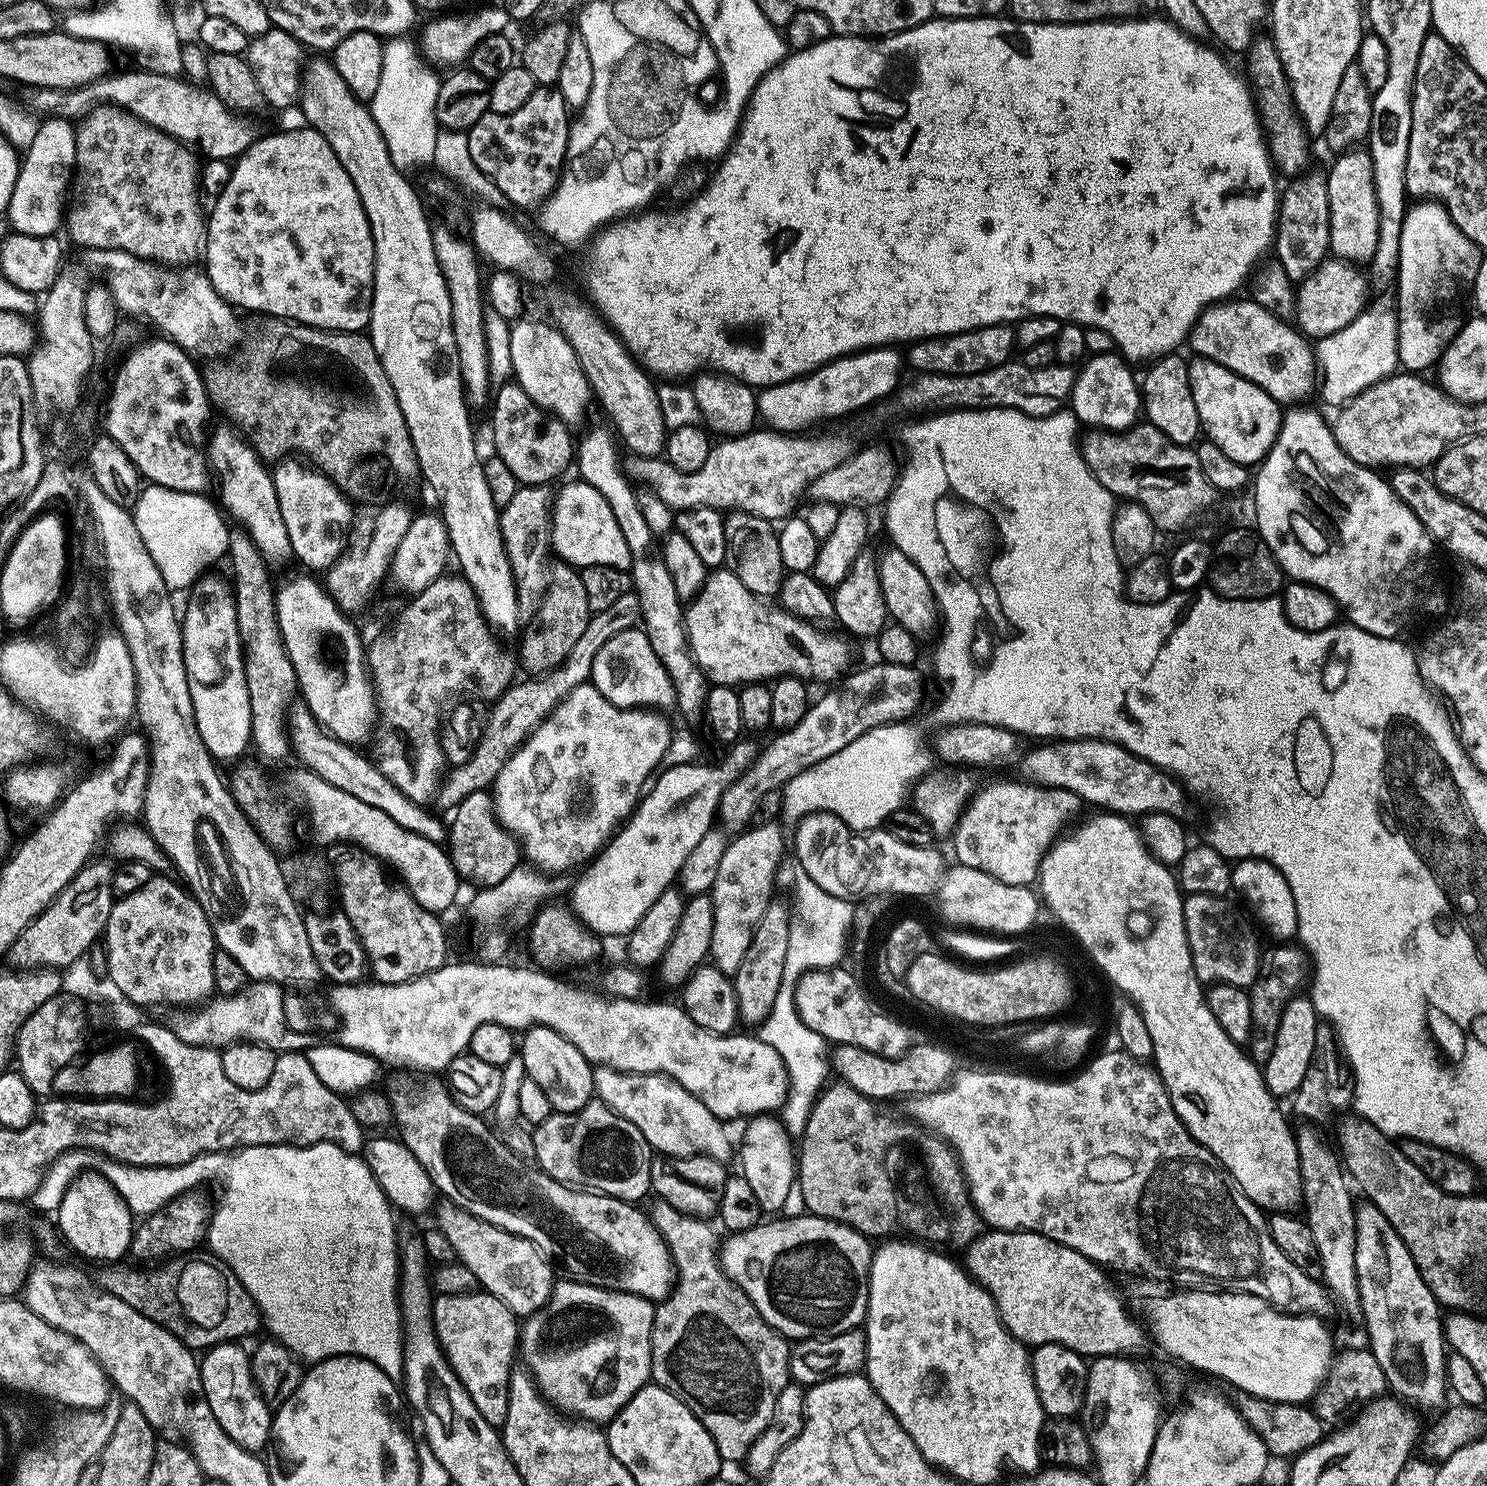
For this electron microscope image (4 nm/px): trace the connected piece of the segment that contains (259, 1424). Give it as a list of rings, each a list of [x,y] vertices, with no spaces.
[[[240,1342],[215,1344],[199,1357],[202,1390],[206,1394],[206,1402],[210,1402],[210,1410],[214,1418],[218,1418],[218,1426],[226,1430],[238,1446],[248,1452],[263,1453],[272,1439],[273,1409],[270,1407],[260,1388],[256,1384],[256,1375],[252,1372],[252,1358],[249,1349]]]

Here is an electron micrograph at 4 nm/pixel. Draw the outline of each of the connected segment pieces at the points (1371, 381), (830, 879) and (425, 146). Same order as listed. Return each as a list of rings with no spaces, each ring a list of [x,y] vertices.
[[[1388,284],[1377,297],[1369,301],[1368,307],[1349,326],[1343,327],[1335,334],[1319,337],[1314,346],[1316,366],[1318,373],[1318,394],[1333,408],[1340,408],[1354,397],[1377,384],[1380,380],[1388,379],[1398,368],[1397,358],[1397,314],[1396,314],[1396,290]]]
[[[815,812],[805,816],[794,832],[796,856],[800,859],[798,867],[806,870],[806,874],[810,874],[810,878],[814,878],[814,882],[826,890],[826,894],[839,900],[856,902],[860,900],[859,896],[928,896],[939,889],[944,879],[946,863],[939,847],[910,846],[906,842],[898,842],[898,838],[894,838],[894,834],[887,830],[872,830],[867,834],[854,832],[829,812]]]
[[[392,38],[385,43],[382,78],[370,101],[372,117],[378,122],[378,130],[382,130],[382,138],[386,138],[390,158],[394,166],[402,170],[429,163],[430,142],[438,133],[435,103],[442,81],[440,76],[436,77],[434,69],[424,65],[421,49],[417,45],[416,49],[410,41],[408,38]]]

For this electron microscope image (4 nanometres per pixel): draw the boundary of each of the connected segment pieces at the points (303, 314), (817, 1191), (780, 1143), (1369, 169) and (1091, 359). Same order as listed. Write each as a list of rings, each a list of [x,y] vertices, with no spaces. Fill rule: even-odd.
[[[301,126],[289,132],[276,132],[273,136],[253,139],[253,142],[242,155],[237,156],[231,165],[229,181],[225,189],[215,197],[216,205],[206,216],[206,239],[202,245],[203,271],[208,273],[214,290],[237,310],[245,308],[248,312],[265,312],[268,318],[279,318],[297,324],[305,324],[311,328],[325,328],[327,332],[363,333],[372,323],[372,291],[374,290],[374,238],[370,234],[370,222],[366,218],[366,210],[362,210],[362,202],[358,198],[358,190],[354,190],[354,182],[350,182],[350,174],[342,170],[342,162],[338,162],[338,154],[330,150],[330,142],[318,134],[316,128]]]
[[[843,1082],[835,1083],[829,1083],[821,1091],[820,1095],[816,1097],[816,1101],[812,1104],[812,1109],[810,1110],[810,1118],[806,1122],[806,1130],[798,1140],[798,1144],[800,1144],[800,1154],[798,1153],[798,1190],[804,1199],[805,1209],[813,1216],[821,1216],[822,1218],[830,1218],[831,1220],[842,1222],[869,1238],[875,1238],[875,1236],[888,1238],[893,1234],[903,1234],[905,1237],[915,1238],[928,1246],[939,1246],[944,1250],[952,1250],[948,1248],[967,1250],[982,1235],[982,1221],[980,1219],[980,1211],[972,1203],[972,1194],[968,1191],[968,1182],[964,1178],[964,1167],[960,1164],[960,1158],[951,1144],[937,1136],[935,1131],[925,1128],[923,1124],[915,1119],[909,1118],[907,1115],[905,1115],[906,1117],[895,1116],[894,1113],[887,1112],[884,1109],[887,1107],[871,1100],[869,1096],[858,1094],[858,1090],[854,1090],[854,1086]]]
[[[770,1114],[751,1117],[744,1128],[744,1137],[738,1140],[739,1171],[750,1182],[754,1192],[756,1207],[764,1214],[780,1214],[784,1211],[786,1194],[792,1190],[796,1180],[796,1160],[790,1156],[791,1137],[784,1131],[783,1125]]]
[[[1353,146],[1347,150],[1341,151],[1340,156],[1332,164],[1332,169],[1327,169],[1326,179],[1328,181],[1328,201],[1330,202],[1330,252],[1337,260],[1350,260],[1353,263],[1363,263],[1371,261],[1374,250],[1378,250],[1378,198],[1376,197],[1376,190],[1374,186],[1374,166],[1372,159],[1367,150],[1360,146]]]
[[[1116,352],[1089,355],[1079,365],[1070,397],[1070,411],[1081,425],[1089,424],[1087,427],[1092,430],[1123,433],[1141,419],[1142,388],[1131,367],[1133,365]]]

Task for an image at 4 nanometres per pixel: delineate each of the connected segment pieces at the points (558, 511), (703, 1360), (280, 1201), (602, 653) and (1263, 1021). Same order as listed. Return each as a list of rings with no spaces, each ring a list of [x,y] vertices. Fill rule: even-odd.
[[[579,478],[573,479],[573,484],[568,484],[564,489],[557,491],[554,496],[554,503],[552,505],[552,552],[555,555],[560,555],[559,559],[563,563],[579,570],[586,566],[614,566],[623,572],[630,569],[630,546],[626,546],[626,538],[622,538],[622,529],[618,527],[618,521],[615,520],[614,514],[610,510],[610,506],[606,506],[606,498],[602,498],[602,494],[598,494],[598,490],[594,490],[594,486],[590,486],[586,481]]]
[[[659,1198],[653,1199],[653,1201],[650,1219],[653,1227],[656,1228],[656,1233],[660,1235],[660,1239],[664,1241],[664,1245],[668,1248],[668,1254],[671,1257],[672,1267],[674,1269],[674,1283],[668,1295],[655,1305],[656,1313],[654,1314],[654,1326],[652,1327],[651,1379],[658,1386],[670,1390],[670,1394],[674,1394],[680,1399],[694,1414],[694,1418],[698,1418],[698,1422],[702,1422],[702,1426],[706,1426],[706,1434],[710,1434],[710,1438],[714,1438],[714,1446],[718,1446],[718,1454],[720,1455],[721,1461],[743,1461],[744,1455],[752,1448],[752,1444],[758,1438],[758,1434],[762,1434],[762,1430],[766,1430],[766,1426],[774,1414],[774,1402],[778,1398],[778,1394],[790,1382],[788,1374],[789,1341],[781,1336],[780,1333],[775,1332],[773,1328],[765,1322],[762,1318],[762,1314],[758,1314],[758,1310],[754,1310],[750,1298],[746,1298],[744,1291],[724,1272],[721,1256],[722,1240],[721,1237],[716,1237],[715,1230],[708,1225],[709,1221],[699,1216],[687,1216],[685,1212],[674,1210],[674,1206],[670,1206],[667,1202]]]
[[[263,1144],[262,1146],[250,1146],[238,1148],[230,1152],[207,1152],[198,1158],[194,1158],[185,1164],[179,1164],[173,1168],[139,1168],[133,1164],[120,1164],[116,1160],[107,1158],[99,1161],[99,1175],[108,1180],[110,1186],[126,1202],[126,1206],[132,1211],[133,1217],[147,1218],[153,1212],[163,1210],[172,1200],[191,1193],[199,1184],[209,1180],[220,1187],[220,1201],[216,1208],[211,1209],[208,1221],[208,1235],[206,1248],[211,1255],[222,1261],[231,1272],[246,1286],[250,1298],[260,1307],[262,1324],[269,1328],[271,1335],[284,1344],[294,1355],[304,1362],[315,1362],[334,1358],[335,1356],[357,1356],[366,1358],[366,1362],[374,1362],[378,1370],[382,1370],[391,1380],[399,1381],[404,1375],[404,1321],[400,1310],[400,1297],[398,1295],[398,1281],[400,1278],[400,1249],[398,1247],[398,1235],[396,1236],[396,1220],[394,1208],[382,1186],[375,1180],[367,1165],[365,1157],[355,1152],[347,1152],[333,1144]]]
[[[640,626],[622,630],[622,634],[614,634],[614,638],[610,638],[610,642],[598,650],[598,658],[594,658],[592,667],[591,683],[619,708],[664,710],[662,708],[671,709],[676,702],[670,674],[666,674],[666,666],[658,662],[658,654],[654,654],[654,646],[650,646],[650,638]]]
[[[1280,942],[1260,957],[1260,973],[1250,986],[1250,1014],[1252,1015],[1252,1039],[1250,1058],[1255,1064],[1263,1066],[1274,1050],[1274,1038],[1278,1034],[1278,1022],[1286,1006],[1305,987],[1310,976],[1310,957],[1303,947],[1292,942]]]

